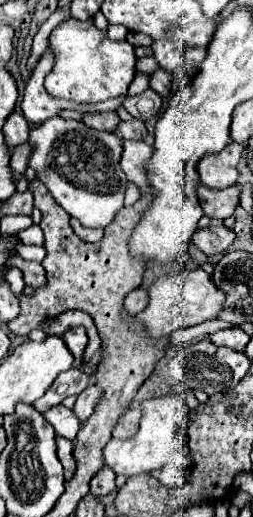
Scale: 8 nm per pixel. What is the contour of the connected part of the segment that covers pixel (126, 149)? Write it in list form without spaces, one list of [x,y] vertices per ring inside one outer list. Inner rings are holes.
[[[123,141],[123,159],[121,167],[129,181],[133,181],[141,191],[149,189],[149,179],[145,173],[147,161],[151,159],[153,149],[145,141]]]

